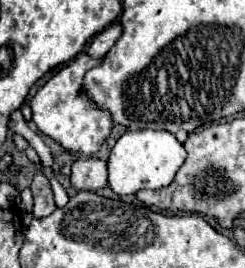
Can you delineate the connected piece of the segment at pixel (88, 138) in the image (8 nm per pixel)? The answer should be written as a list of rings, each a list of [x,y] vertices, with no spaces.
[[[81,52],[77,58],[73,58],[69,64],[65,64],[65,68],[61,68],[31,98],[33,122],[37,124],[37,128],[43,134],[47,134],[49,138],[53,138],[55,142],[59,142],[65,150],[75,152],[75,154],[81,154],[81,156],[95,154],[101,148],[101,144],[105,142],[105,138],[109,136],[111,126],[113,126],[109,112],[99,110],[93,102],[89,102],[85,96],[79,94],[85,72],[91,70],[95,64],[99,64],[99,60],[89,58],[85,52]]]

